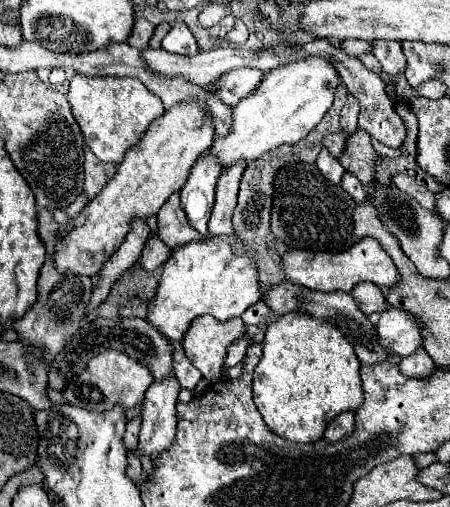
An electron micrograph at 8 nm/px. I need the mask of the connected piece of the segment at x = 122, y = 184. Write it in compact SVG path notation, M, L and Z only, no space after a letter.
M198 100L176 104L162 118L154 120L138 146L126 152L114 178L92 198L78 216L60 226L54 240L54 268L58 272L72 270L78 276L98 276L102 264L110 260L118 244L130 232L130 224L136 218L156 216L170 194L178 192L188 178L190 168L210 148L214 138L214 126L202 112Z

